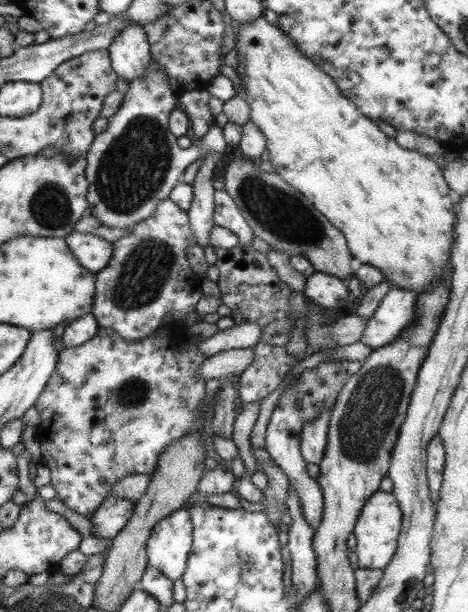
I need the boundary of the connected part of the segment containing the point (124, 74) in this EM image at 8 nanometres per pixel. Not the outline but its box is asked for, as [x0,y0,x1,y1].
[107,24,151,83]

